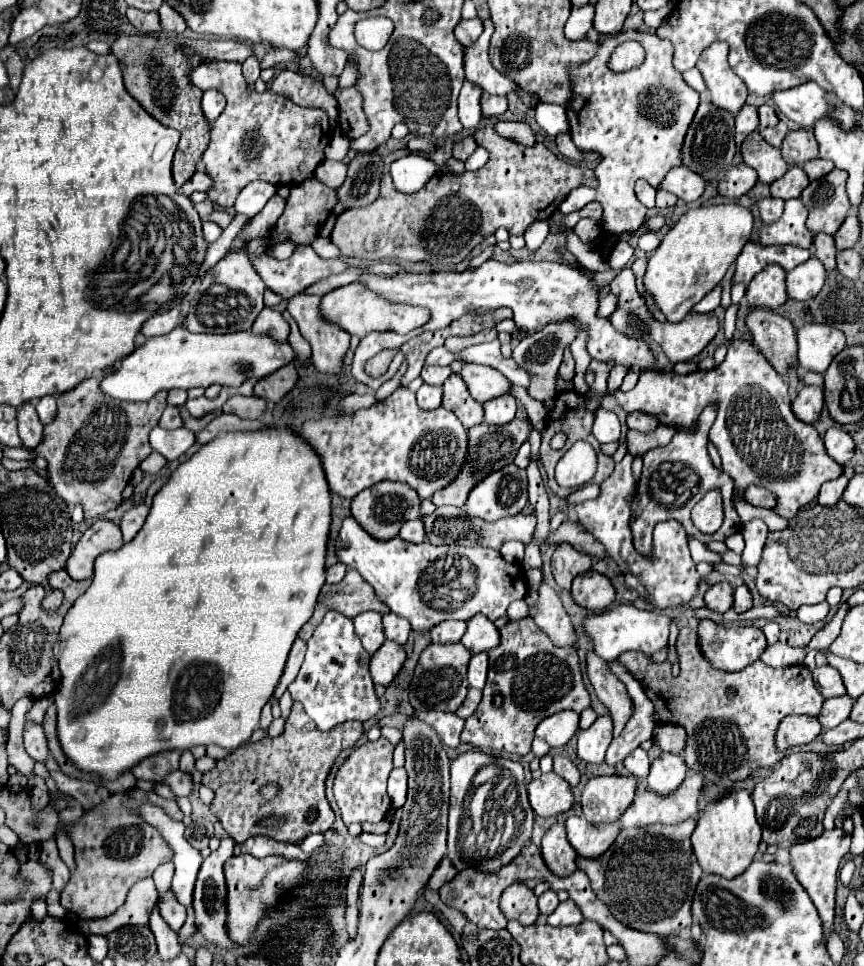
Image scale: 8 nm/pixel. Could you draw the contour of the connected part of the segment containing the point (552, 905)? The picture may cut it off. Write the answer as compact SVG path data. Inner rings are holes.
M548 890L548 892L544 892L540 898L538 898L538 908L540 908L540 912L542 914L552 914L554 910L556 910L556 906L560 904L560 900L558 900L558 896L556 896L556 892L552 892L552 890Z

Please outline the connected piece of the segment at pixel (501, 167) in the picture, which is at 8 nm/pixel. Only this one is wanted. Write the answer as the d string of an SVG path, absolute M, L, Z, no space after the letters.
M484 126L474 132L474 140L490 152L490 160L484 168L476 172L464 172L464 174L434 174L428 186L414 194L402 194L394 188L390 176L386 174L382 178L380 196L376 202L364 208L350 208L342 212L336 220L336 228L332 230L332 244L336 244L342 252L342 256L350 258L362 258L362 260L410 260L410 262L438 262L438 264L456 264L462 262L474 246L478 246L484 238L492 236L496 228L504 226L510 234L522 236L524 230L536 222L536 220L548 220L562 200L578 186L596 188L598 180L592 170L574 166L570 162L560 160L554 152L550 152L544 144L536 144L532 148L522 146L514 140L506 140L498 136L498 132L492 126Z

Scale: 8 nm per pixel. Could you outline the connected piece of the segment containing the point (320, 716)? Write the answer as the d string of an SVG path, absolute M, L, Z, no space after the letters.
M330 610L308 640L304 664L288 690L322 730L330 730L346 720L366 722L380 710L368 664L370 654L364 650L358 634L354 632L352 620Z

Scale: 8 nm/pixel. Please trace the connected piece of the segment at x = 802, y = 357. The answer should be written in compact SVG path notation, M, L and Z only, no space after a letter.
M804 324L798 332L798 360L802 370L824 374L832 358L846 348L840 330L824 324Z

